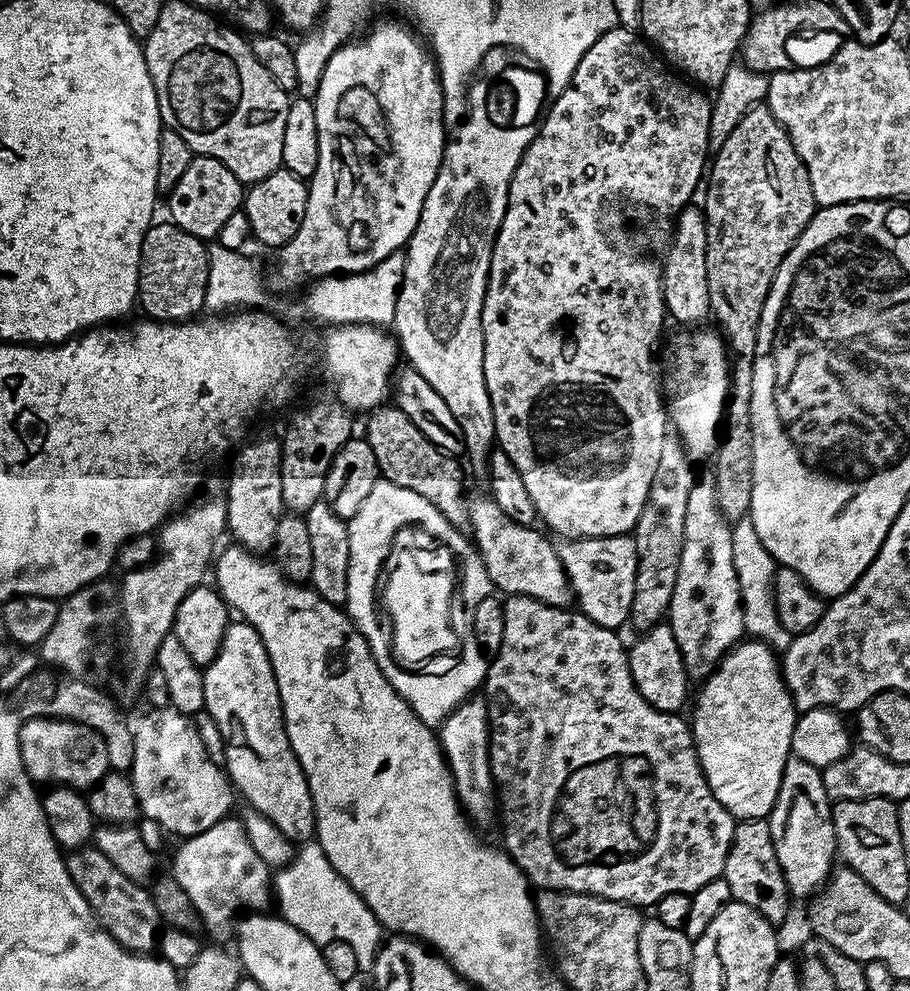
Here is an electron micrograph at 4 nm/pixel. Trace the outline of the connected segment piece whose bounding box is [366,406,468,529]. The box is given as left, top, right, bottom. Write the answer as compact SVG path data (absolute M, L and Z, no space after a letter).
M373 408L367 413L366 420L366 439L370 442L370 450L374 450L374 458L378 458L381 477L394 482L394 486L406 486L406 490L422 494L422 498L428 499L433 506L438 506L438 510L442 510L442 514L446 514L455 528L463 529L468 523L468 501L464 492L464 472L459 464L461 461L434 446L426 434L422 434L422 430L418 430L418 426L402 414L400 408Z

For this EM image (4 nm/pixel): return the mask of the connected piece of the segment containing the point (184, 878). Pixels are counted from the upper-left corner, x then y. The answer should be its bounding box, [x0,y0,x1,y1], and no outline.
[170,819,274,942]

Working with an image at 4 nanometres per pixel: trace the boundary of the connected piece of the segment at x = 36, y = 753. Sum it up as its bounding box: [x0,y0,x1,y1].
[20,718,110,790]

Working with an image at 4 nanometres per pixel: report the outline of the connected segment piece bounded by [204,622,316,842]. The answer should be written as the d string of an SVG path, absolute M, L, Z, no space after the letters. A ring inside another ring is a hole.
M251 622L239 623L229 623L216 657L204 668L204 711L212 715L214 722L218 722L218 730L224 739L223 767L232 781L233 789L248 799L247 807L266 814L266 818L270 818L270 822L274 822L274 826L278 826L278 830L282 830L288 840L308 842L313 839L316 831L314 802L310 798L310 786L306 782L302 766L286 734L278 682L274 678L274 670L270 666L270 658L258 630Z

